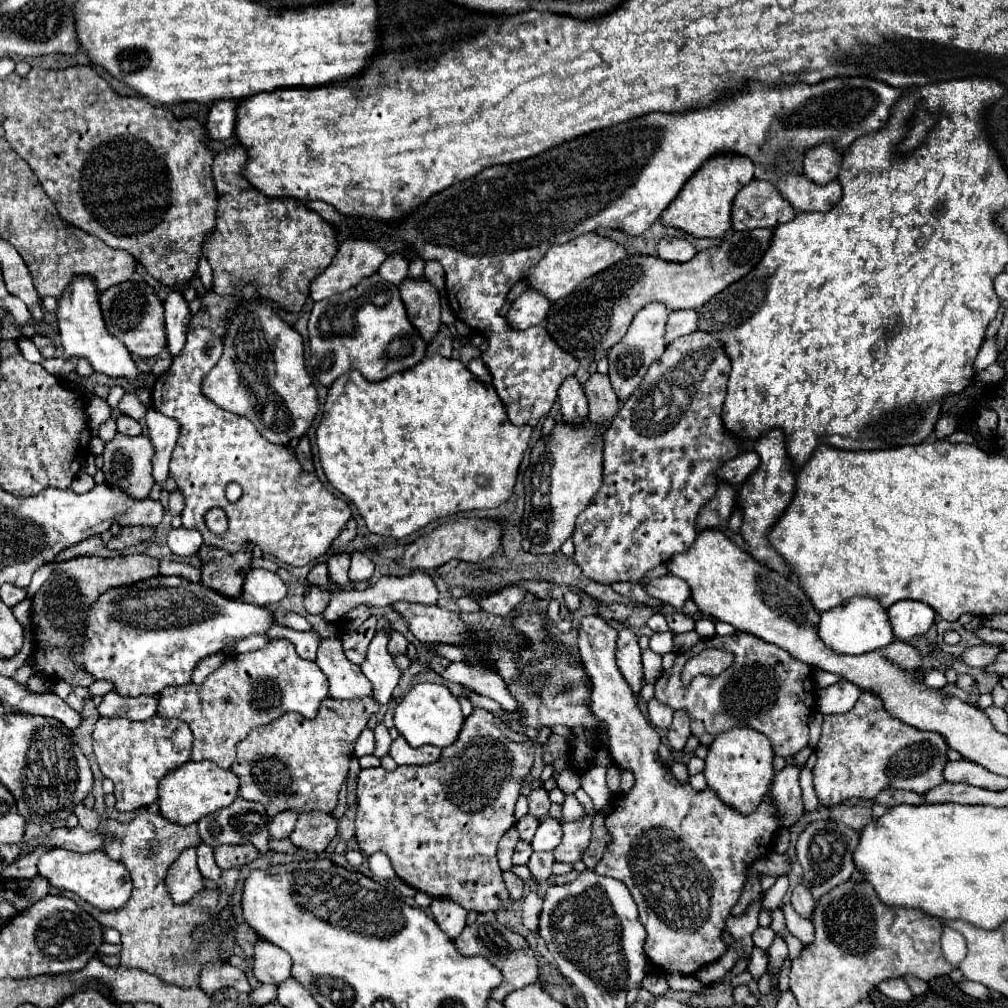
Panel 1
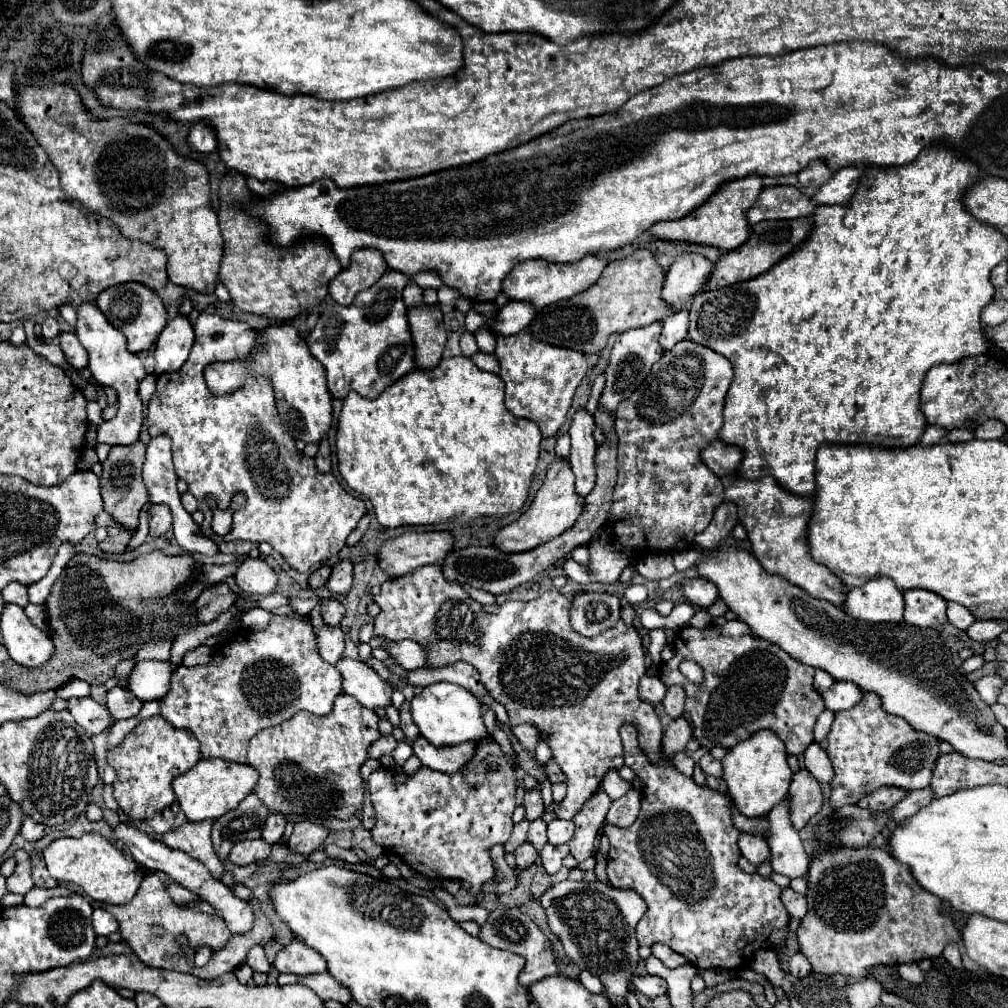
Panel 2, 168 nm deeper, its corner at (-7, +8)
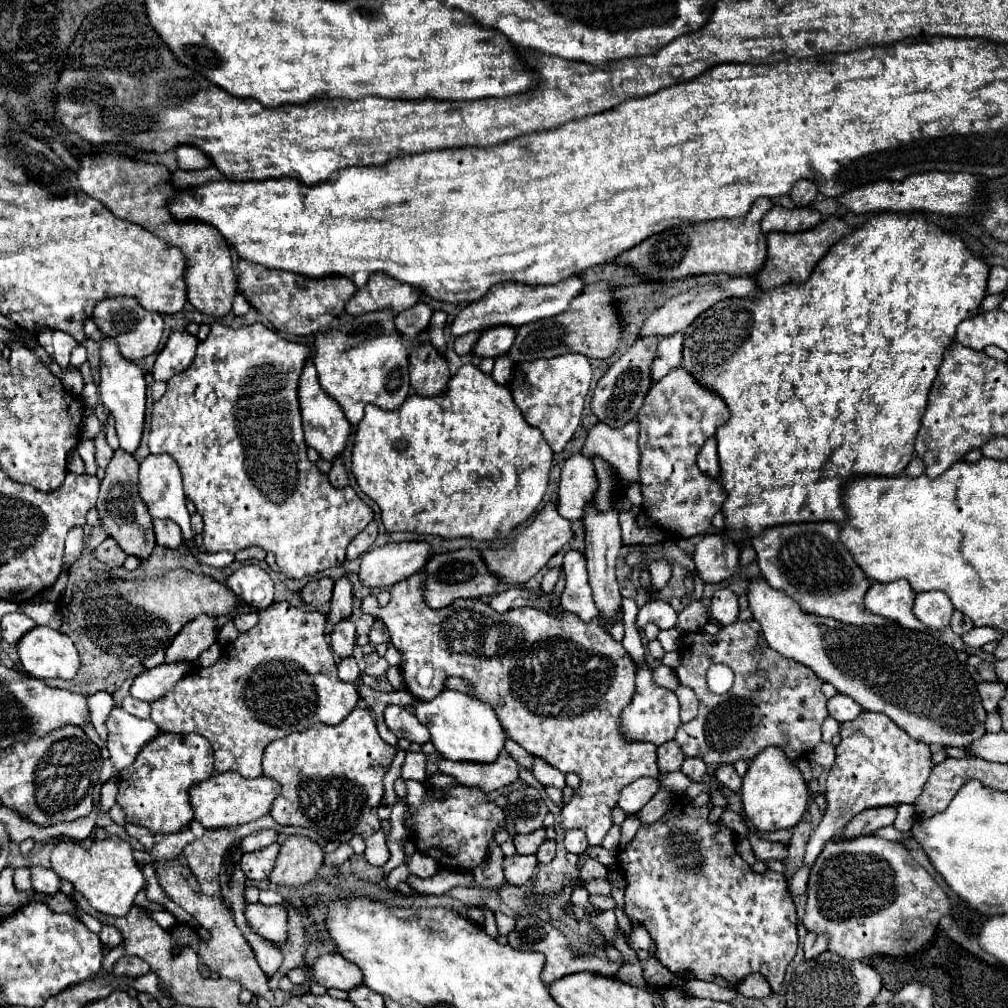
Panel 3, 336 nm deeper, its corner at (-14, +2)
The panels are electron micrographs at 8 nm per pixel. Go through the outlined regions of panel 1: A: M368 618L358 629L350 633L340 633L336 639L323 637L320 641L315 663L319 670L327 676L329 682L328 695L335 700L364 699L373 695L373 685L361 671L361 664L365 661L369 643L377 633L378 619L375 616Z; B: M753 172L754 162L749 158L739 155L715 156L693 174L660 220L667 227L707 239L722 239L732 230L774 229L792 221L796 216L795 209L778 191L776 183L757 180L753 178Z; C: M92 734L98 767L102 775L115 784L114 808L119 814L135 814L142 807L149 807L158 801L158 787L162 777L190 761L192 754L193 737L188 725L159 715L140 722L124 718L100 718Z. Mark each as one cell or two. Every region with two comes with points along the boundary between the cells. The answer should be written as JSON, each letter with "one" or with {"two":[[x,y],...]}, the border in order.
{"A":{"two":[[339,637],[343,653],[352,662],[360,666]]},"B":{"two":[[753,178],[733,199],[730,211],[732,229]]},"C":"one"}

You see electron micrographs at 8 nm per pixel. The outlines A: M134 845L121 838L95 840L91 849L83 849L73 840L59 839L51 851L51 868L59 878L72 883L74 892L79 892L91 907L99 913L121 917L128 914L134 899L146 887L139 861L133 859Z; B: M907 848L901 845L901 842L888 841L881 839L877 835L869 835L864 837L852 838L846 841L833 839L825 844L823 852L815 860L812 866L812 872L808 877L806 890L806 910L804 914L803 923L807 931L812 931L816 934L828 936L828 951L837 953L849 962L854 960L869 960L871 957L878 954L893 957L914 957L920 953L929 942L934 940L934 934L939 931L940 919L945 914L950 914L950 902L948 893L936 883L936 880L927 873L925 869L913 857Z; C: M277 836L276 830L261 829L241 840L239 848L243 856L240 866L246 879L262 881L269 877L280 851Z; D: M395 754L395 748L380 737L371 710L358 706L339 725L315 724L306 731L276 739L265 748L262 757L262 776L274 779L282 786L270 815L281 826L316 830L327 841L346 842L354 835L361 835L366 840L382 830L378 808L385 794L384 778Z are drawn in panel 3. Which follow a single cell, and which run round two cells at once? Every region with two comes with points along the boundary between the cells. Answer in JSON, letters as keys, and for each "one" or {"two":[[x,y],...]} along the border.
{"A":"one","B":"one","C":{"two":[[276,842],[259,848],[243,854]]},"D":"one"}

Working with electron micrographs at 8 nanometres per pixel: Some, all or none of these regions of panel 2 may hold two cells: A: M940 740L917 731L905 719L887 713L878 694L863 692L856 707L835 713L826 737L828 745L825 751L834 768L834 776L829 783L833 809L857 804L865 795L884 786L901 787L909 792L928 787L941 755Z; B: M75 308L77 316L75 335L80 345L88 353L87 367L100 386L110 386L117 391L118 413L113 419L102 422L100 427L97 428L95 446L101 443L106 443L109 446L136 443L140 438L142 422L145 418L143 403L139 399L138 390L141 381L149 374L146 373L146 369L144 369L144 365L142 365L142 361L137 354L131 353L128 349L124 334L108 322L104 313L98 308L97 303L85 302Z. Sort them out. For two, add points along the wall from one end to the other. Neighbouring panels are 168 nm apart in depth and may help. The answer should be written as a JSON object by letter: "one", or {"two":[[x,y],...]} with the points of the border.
{"A":"one","B":"one"}

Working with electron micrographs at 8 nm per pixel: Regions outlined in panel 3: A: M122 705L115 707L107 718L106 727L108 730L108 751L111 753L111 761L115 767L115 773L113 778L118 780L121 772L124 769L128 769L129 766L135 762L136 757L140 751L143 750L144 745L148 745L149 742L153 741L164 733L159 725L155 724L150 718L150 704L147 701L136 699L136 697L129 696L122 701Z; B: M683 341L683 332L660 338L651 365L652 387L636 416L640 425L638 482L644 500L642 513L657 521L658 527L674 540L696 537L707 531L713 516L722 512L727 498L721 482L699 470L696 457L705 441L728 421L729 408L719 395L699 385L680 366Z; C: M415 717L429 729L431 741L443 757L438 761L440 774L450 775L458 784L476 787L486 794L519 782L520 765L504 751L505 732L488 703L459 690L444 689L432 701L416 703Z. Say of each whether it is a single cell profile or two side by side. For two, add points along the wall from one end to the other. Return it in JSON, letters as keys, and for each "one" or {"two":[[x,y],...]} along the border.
{"A":{"two":[[121,705],[124,710],[135,716],[145,719],[150,718]]},"B":{"two":[[679,366],[676,366],[652,384]]},"C":{"two":[[503,749],[493,762],[479,763],[442,758]]}}

